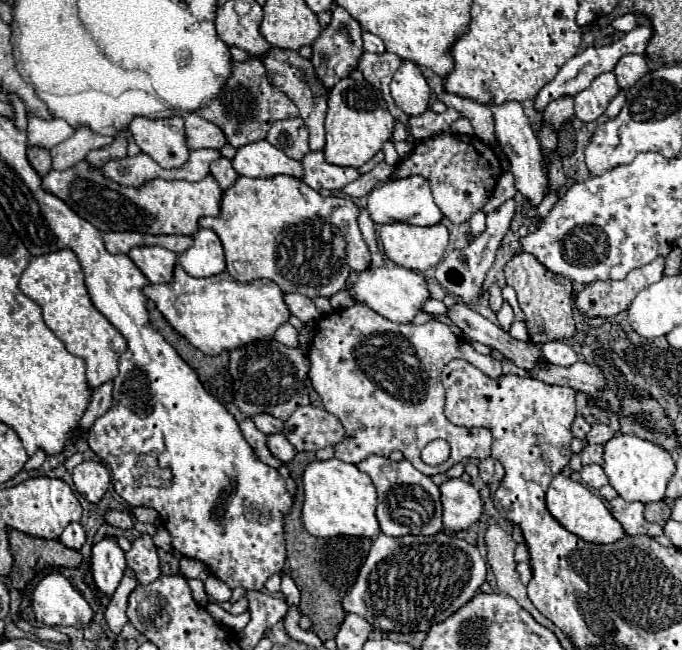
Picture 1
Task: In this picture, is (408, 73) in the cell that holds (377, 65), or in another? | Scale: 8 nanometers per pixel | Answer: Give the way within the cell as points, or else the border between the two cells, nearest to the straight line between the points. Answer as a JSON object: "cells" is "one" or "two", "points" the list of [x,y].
{"cells":"two","points":[[402,61],[401,67],[395,72],[391,80],[390,95],[395,104],[408,117]]}

